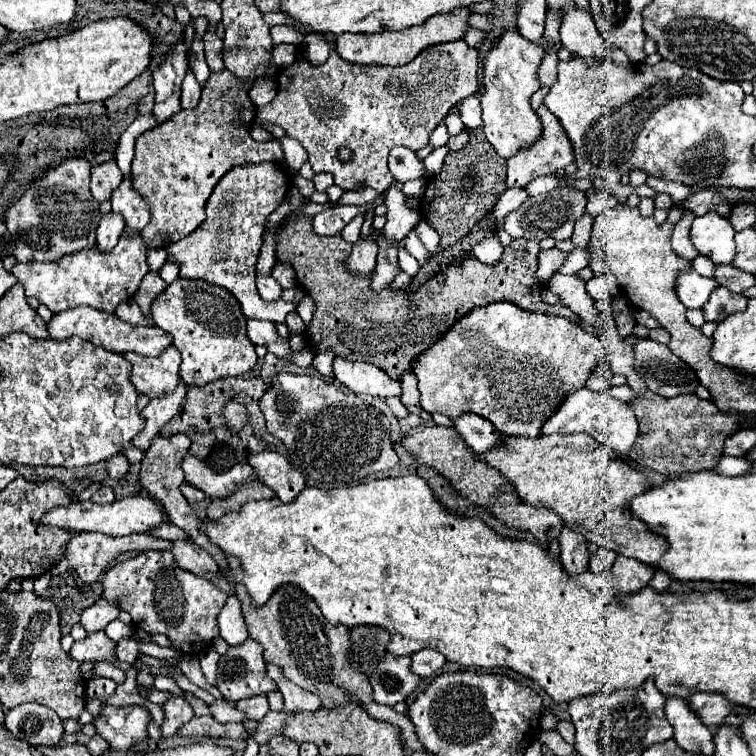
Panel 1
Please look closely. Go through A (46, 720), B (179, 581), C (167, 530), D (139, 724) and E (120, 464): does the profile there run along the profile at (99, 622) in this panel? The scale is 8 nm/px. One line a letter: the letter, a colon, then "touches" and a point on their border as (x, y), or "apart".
A: apart
B: touches (112, 601)
C: apart
D: apart
E: apart

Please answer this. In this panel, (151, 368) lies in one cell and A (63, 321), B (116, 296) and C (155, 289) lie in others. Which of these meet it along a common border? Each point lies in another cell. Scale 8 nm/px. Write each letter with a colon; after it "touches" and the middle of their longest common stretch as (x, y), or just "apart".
A: touches (145, 355)
B: apart
C: apart

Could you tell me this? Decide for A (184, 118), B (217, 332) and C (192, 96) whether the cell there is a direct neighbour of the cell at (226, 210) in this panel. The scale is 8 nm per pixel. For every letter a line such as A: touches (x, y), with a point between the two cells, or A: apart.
A: touches (213, 190)
B: touches (221, 286)
C: apart

